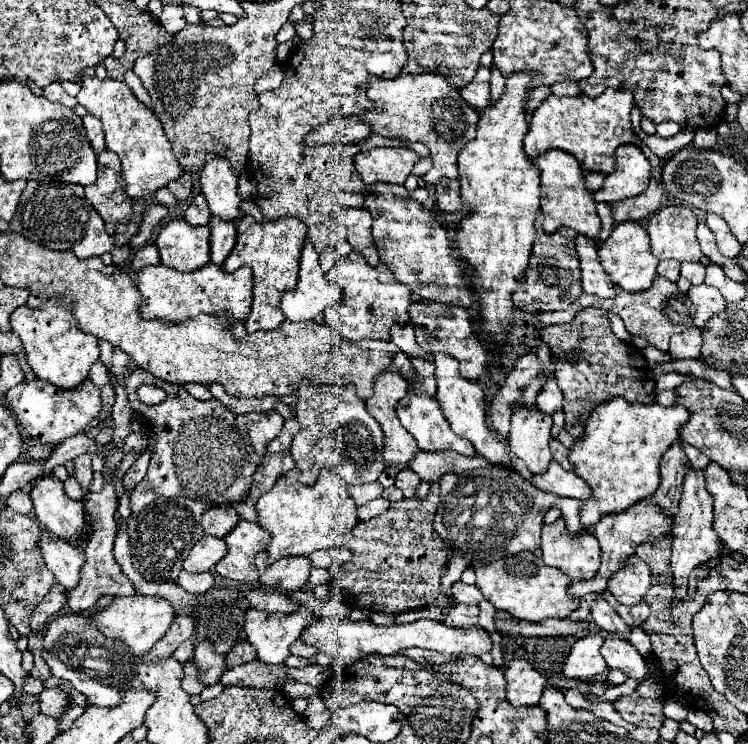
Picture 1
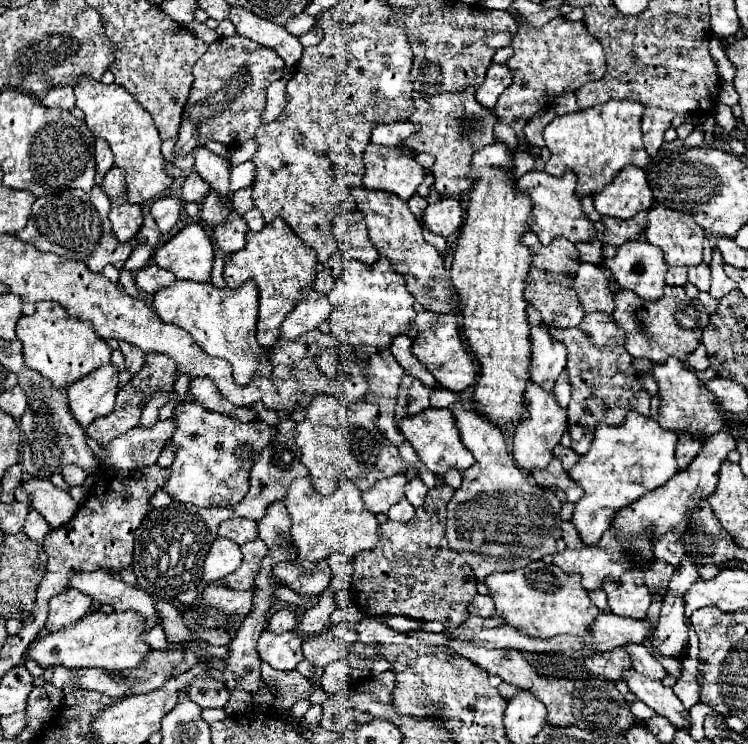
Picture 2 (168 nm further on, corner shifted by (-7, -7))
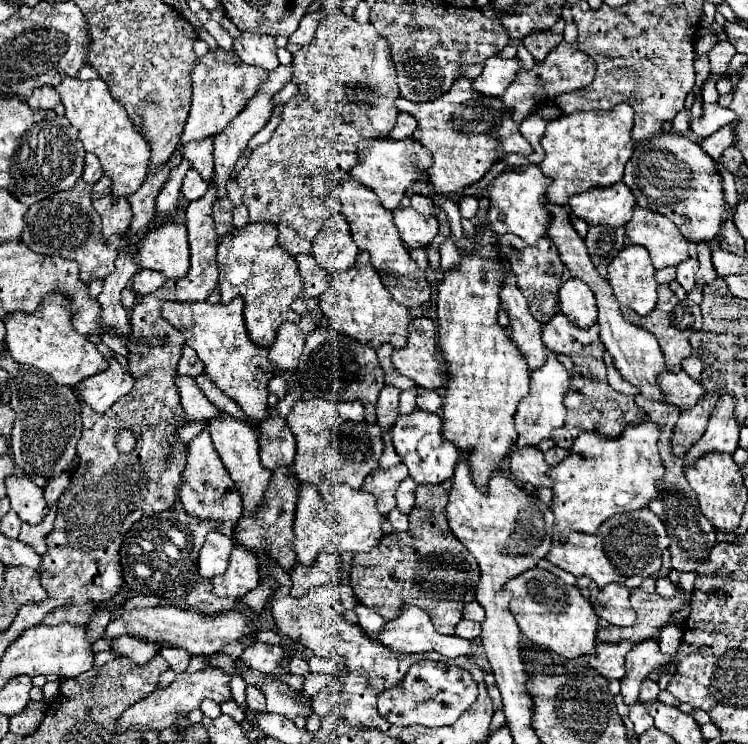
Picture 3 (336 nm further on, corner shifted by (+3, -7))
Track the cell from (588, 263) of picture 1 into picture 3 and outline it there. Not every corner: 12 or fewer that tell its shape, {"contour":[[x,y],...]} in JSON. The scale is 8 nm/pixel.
{"contour":[[576,278],[560,288],[562,314],[590,328],[598,310],[590,288]]}

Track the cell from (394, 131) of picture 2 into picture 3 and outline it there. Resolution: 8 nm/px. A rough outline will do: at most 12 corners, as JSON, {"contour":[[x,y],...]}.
{"contour":[[400,112],[390,138],[412,136],[416,118]]}

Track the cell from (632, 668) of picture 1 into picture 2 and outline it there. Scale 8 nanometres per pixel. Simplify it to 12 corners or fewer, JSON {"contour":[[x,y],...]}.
{"contour":[[634,668],[624,680],[636,698],[674,726],[690,724],[672,688]]}

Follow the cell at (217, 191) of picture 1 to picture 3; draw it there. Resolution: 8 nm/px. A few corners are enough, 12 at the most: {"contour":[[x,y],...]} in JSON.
{"contour":[[212,138],[184,144],[184,158],[204,180],[214,174]]}

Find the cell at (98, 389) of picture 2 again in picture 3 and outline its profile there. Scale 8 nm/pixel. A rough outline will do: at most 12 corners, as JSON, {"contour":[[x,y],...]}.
{"contour":[[116,360],[108,370],[78,384],[76,394],[106,412],[132,386]]}

